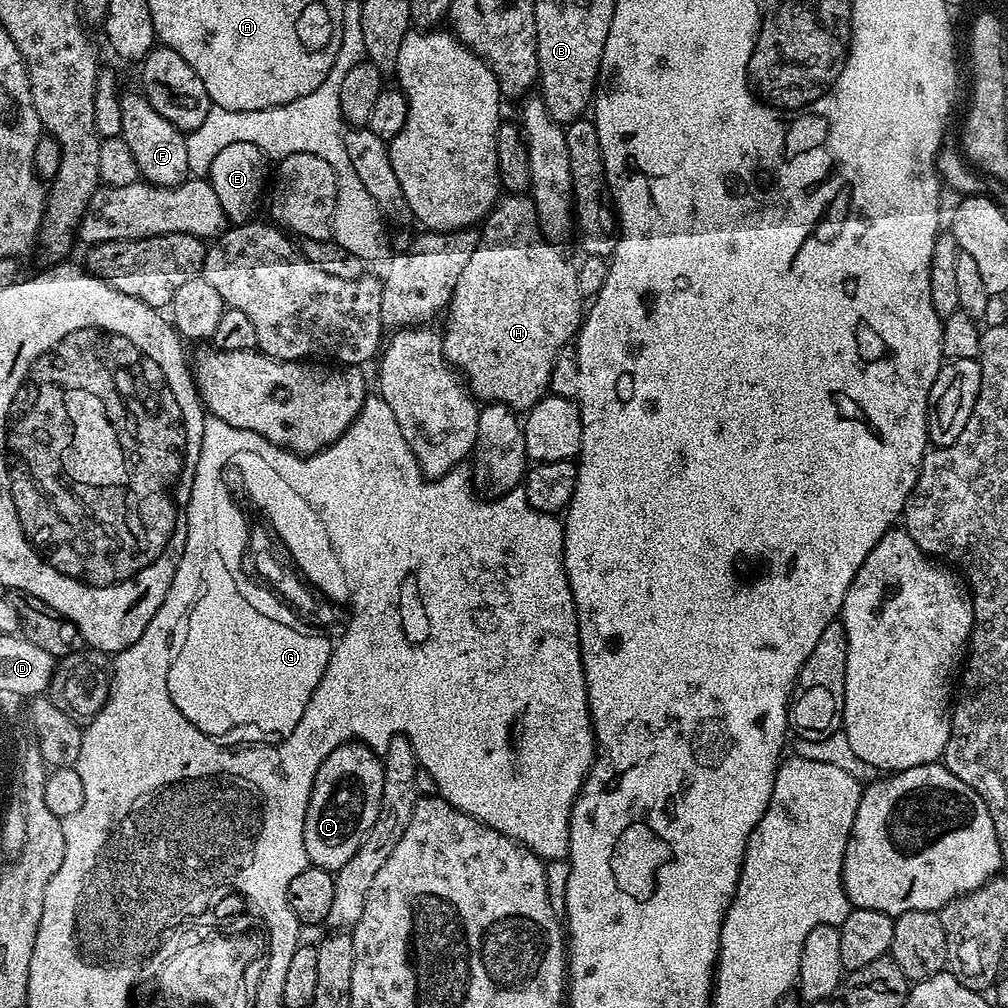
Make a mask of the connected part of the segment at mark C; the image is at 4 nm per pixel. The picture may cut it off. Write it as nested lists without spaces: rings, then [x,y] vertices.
[[[359,742],[339,744],[322,762],[318,774],[314,778],[314,786],[310,794],[310,806],[306,810],[304,823],[304,841],[308,863],[314,868],[325,868],[327,872],[336,873],[350,858],[354,858],[354,850],[362,846],[366,834],[374,826],[378,818],[378,810],[382,802],[382,786],[384,785],[384,761],[372,748]]]

